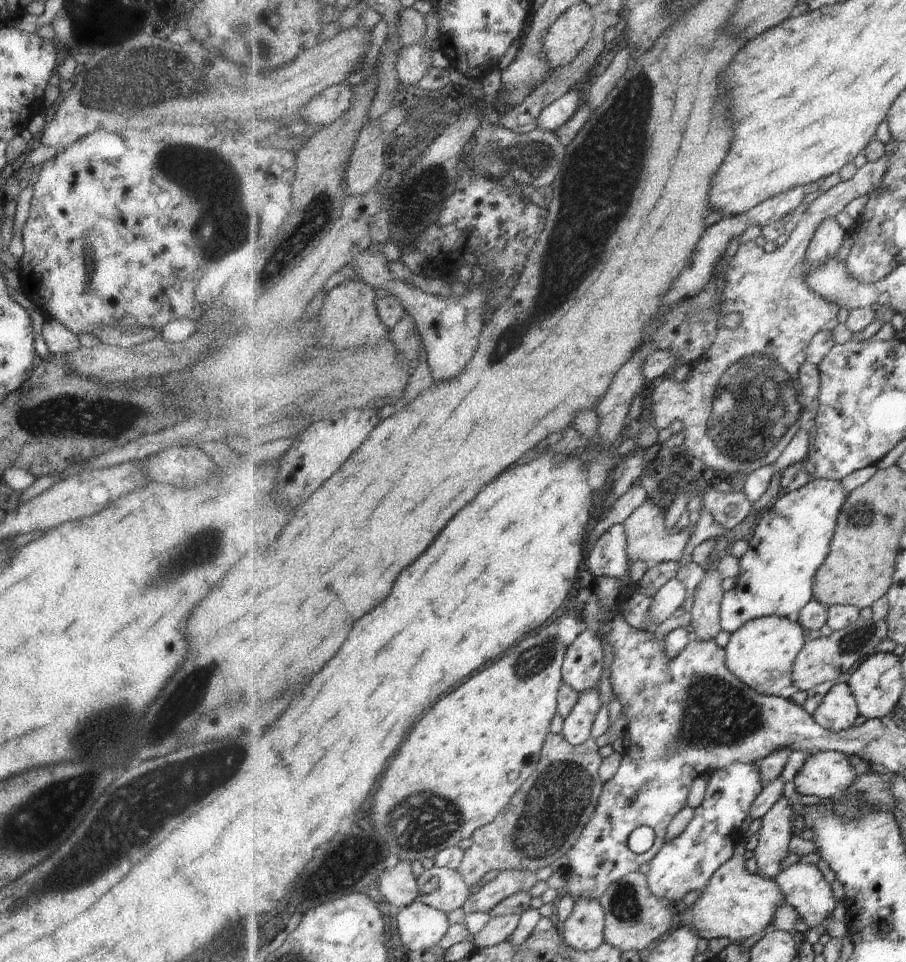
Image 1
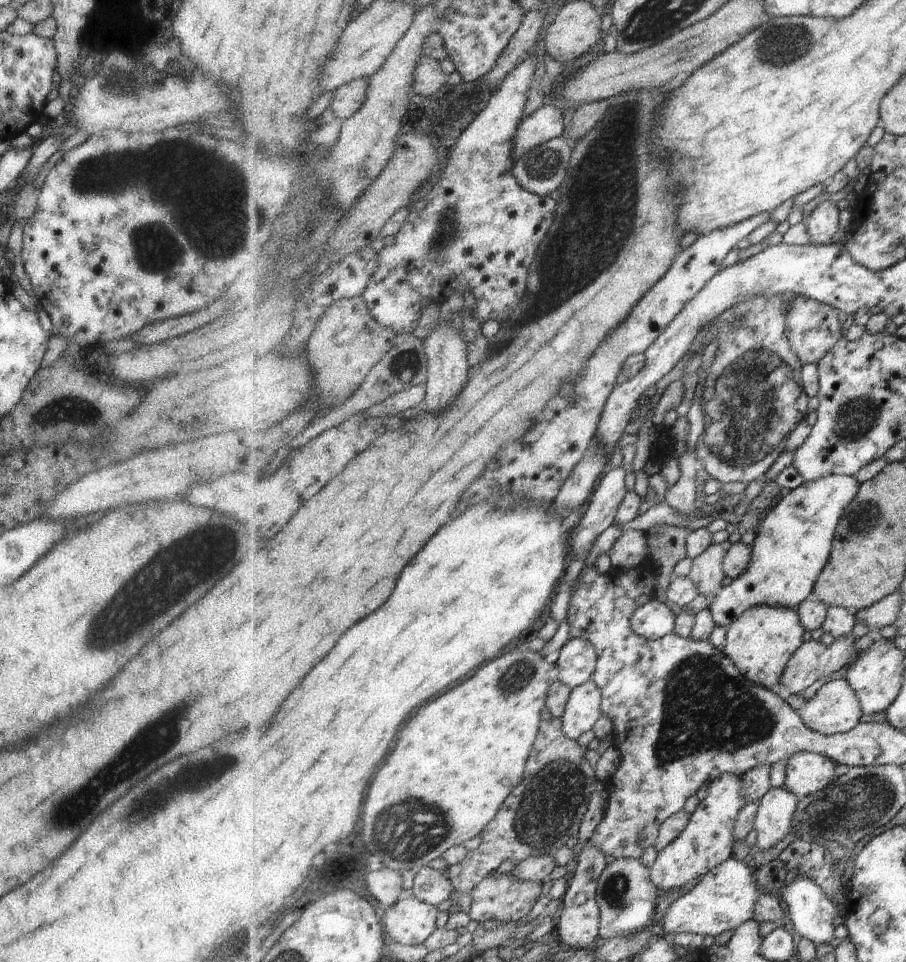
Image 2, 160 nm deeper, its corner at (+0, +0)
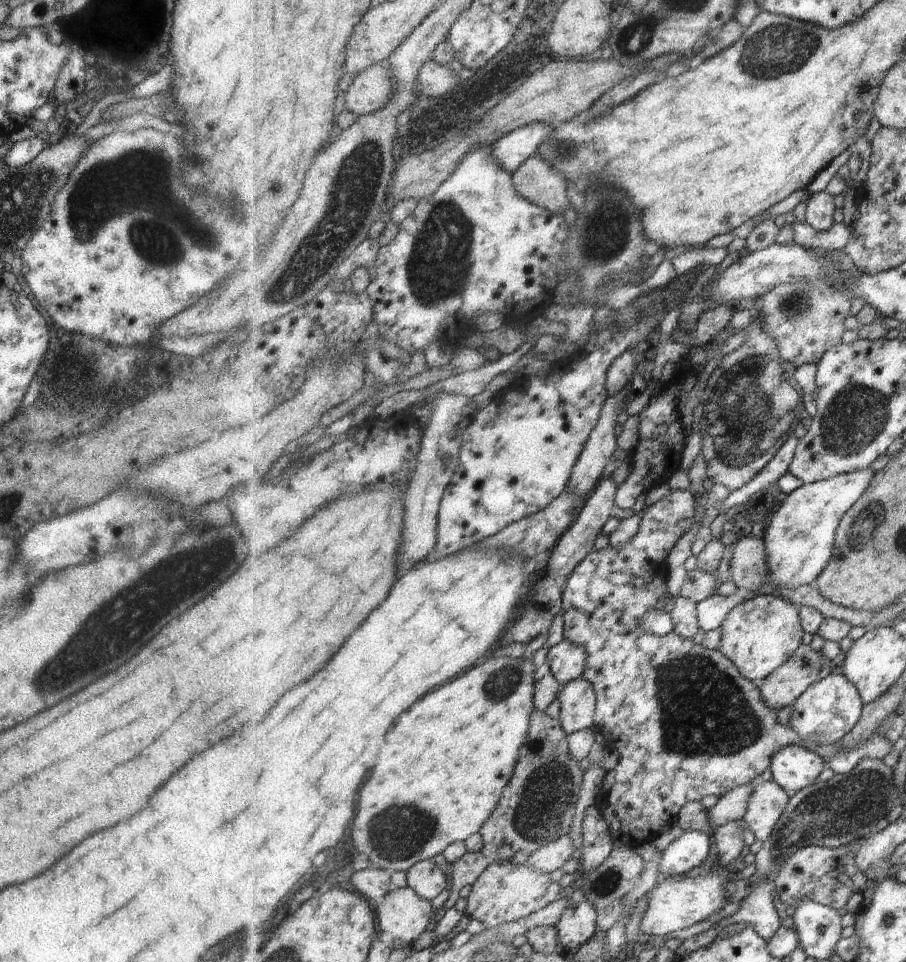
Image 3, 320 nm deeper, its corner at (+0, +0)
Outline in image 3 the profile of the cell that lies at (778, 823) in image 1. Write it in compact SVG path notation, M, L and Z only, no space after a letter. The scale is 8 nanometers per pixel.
M774 780L757 782L744 818L746 828L761 841L769 839L791 797L792 793Z

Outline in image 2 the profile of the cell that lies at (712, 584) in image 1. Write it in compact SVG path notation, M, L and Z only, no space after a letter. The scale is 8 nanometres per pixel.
M728 541L712 544L701 556L694 558L689 578L697 585L700 594L705 595L709 602L714 600L723 588L723 580L725 580L727 572L725 572L722 562L731 547L732 544Z

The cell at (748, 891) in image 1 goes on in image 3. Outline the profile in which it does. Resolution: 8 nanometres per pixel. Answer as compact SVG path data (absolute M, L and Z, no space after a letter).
M721 866L710 873L696 873L696 877L693 878L687 875L661 879L653 890L650 890L651 902L640 926L645 936L650 940L659 940L675 930L683 930L687 926L693 926L695 922L701 922L711 916L726 903L723 888L728 879L733 879L733 874Z

